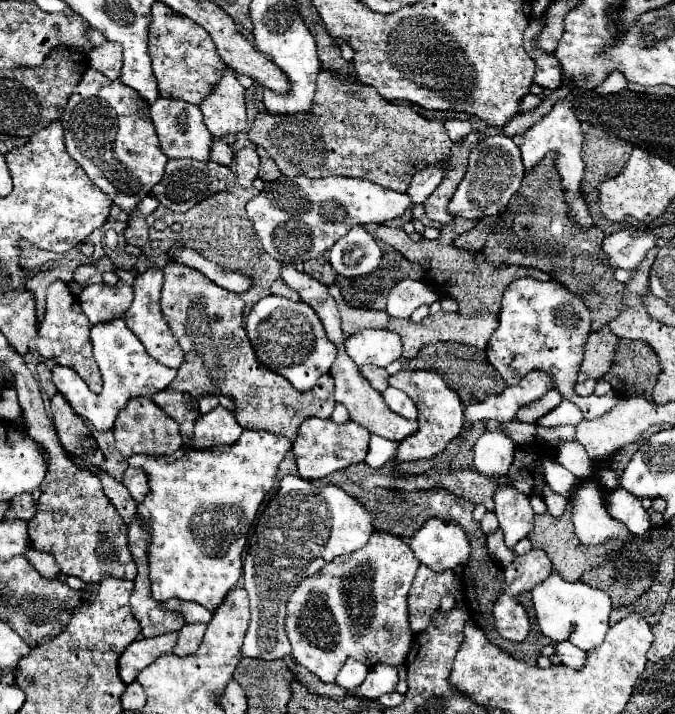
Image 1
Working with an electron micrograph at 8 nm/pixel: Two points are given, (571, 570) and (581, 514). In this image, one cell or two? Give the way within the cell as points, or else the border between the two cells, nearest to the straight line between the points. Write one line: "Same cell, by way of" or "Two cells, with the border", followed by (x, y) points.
Two cells, with the border (574, 494), (572, 522), (576, 536), (586, 546), (603, 544), (611, 539), (621, 539), (624, 542)

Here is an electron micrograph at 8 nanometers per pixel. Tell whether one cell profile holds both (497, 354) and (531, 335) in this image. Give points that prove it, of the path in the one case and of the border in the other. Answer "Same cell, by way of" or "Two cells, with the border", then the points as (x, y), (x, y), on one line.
Same cell, by way of (500, 348)

